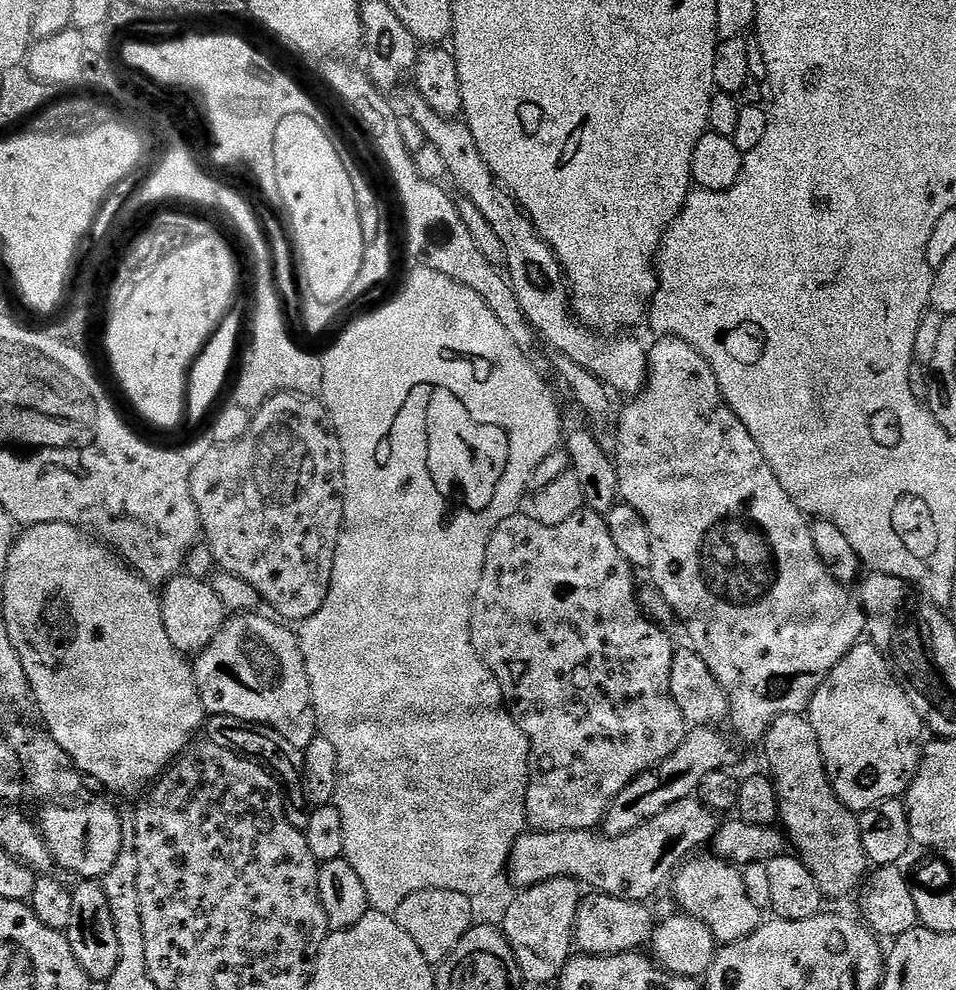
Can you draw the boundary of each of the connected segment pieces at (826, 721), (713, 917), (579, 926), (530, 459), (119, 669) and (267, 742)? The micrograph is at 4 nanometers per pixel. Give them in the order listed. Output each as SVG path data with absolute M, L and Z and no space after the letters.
M861 642L830 670L826 682L818 686L806 713L808 721L818 734L818 746L822 750L824 769L836 796L847 808L863 814L883 800L894 800L907 793L912 779L920 768L922 741L926 729L918 710L910 702L899 680L892 674L887 660L870 642Z
M711 858L712 860L696 859L689 859L674 876L676 900L680 903L679 911L683 915L698 918L698 922L706 922L706 926L710 926L710 930L714 934L717 945L720 946L733 944L750 934L754 934L754 930L759 928L762 923L762 917L760 917L762 916L762 909L754 906L754 902L750 902L750 898L746 895L746 882L742 882L741 869L737 865L727 864L719 858Z
M603 894L588 895L581 899L576 915L574 944L581 953L590 956L621 956L624 952L643 949L643 944L645 947L651 941L654 919L647 903Z
M417 267L417 268L416 268L416 269L415 269L415 271L416 271L416 273L414 273L414 274L413 274L413 276L412 276L412 277L410 277L410 278L409 278L409 280L408 280L408 285L406 285L406 286L405 286L405 288L404 288L404 289L402 289L402 290L401 290L401 292L400 292L400 293L398 293L398 294L397 294L397 296L396 296L396 297L394 297L394 298L393 298L393 300L392 300L392 301L390 301L390 302L389 302L389 304L384 304L384 305L382 305L382 306L381 306L381 308L380 308L380 309L378 309L378 310L377 310L377 312L372 312L372 313L370 313L370 314L369 314L369 316L364 316L364 317L362 317L362 318L361 318L361 320L356 320L356 321L354 321L354 322L353 322L353 324L352 324L352 325L350 325L350 326L349 326L349 328L348 328L348 329L346 329L346 330L345 330L345 332L344 332L344 333L342 333L342 334L341 334L341 336L340 336L340 337L338 337L338 338L337 338L337 340L336 340L336 345L334 345L334 346L333 346L333 348L332 348L332 349L330 349L330 350L329 350L329 352L328 352L328 353L326 353L326 354L325 354L325 353L323 353L323 356L322 356L322 359L323 359L323 362L324 362L324 373L323 373L323 374L322 374L322 386L321 386L321 387L320 387L320 390L319 390L319 395L320 395L320 396L321 396L321 397L322 397L322 403L323 403L323 406L324 406L324 409L326 409L326 411L328 411L328 413L329 413L329 414L330 414L330 418L331 418L331 419L332 419L332 425L333 425L333 426L334 426L334 430L335 430L335 431L336 431L336 433L337 433L337 434L338 434L338 438L339 438L339 439L340 439L340 441L341 441L341 442L342 442L342 458L343 458L343 459L344 459L344 528L343 528L343 529L342 529L342 530L341 530L341 531L340 531L340 541L339 541L339 542L338 542L338 546L337 546L337 547L336 547L336 553L335 553L335 554L334 554L334 570L333 570L333 571L332 571L332 577L331 577L331 578L330 578L330 590L329 590L329 591L328 591L328 593L327 593L327 594L326 594L326 602L322 602L322 610L318 610L318 614L314 614L314 615L313 615L313 616L311 616L311 618L310 618L310 619L308 619L308 620L306 620L306 621L303 621L303 623L301 623L301 624L300 624L300 625L299 625L299 628L298 628L298 639L299 639L299 642L300 642L300 649L301 649L301 650L302 650L302 658L303 658L303 659L304 659L304 665L305 665L305 666L306 666L306 674L307 674L307 675L308 675L308 677L309 677L309 678L310 678L310 690L311 690L311 691L312 691L312 705L313 705L313 706L314 706L314 714L315 714L315 715L316 715L316 727L317 727L317 729L318 729L318 732L319 732L319 735L322 735L322 736L325 736L325 737L326 737L326 738L330 738L330 742L334 742L334 746L335 746L335 747L336 747L336 748L337 748L337 750L338 750L338 790L337 790L337 791L336 791L336 799L335 799L335 801L334 801L334 807L335 807L335 808L336 808L336 809L337 809L337 810L338 810L338 814L342 814L342 831L343 831L343 832L344 832L344 833L346 833L346 846L345 846L345 847L344 847L344 854L343 854L343 859L345 859L345 860L348 860L348 861L349 861L349 862L350 862L350 866L354 866L354 870L355 870L355 871L356 871L356 873L357 873L357 874L358 874L358 878L362 878L362 886L366 886L366 898L367 898L367 899L368 899L368 907L369 907L369 909L371 909L371 911L374 911L374 912L381 912L381 913L382 913L382 914L386 914L386 915L387 915L387 916L391 916L391 915L393 915L393 914L394 914L394 913L395 913L395 912L396 912L396 911L397 911L397 910L398 910L398 906L402 906L402 902L406 902L406 898L410 898L410 894L418 894L418 890L430 890L430 889L431 889L431 888L433 888L433 889L434 889L434 890L454 890L454 891L455 891L455 892L457 892L457 893L458 893L458 894L466 894L466 895L467 895L467 896L470 896L470 897L473 897L473 898L476 898L476 897L479 897L479 896L478 896L478 894L479 894L479 892L484 892L484 891L486 891L486 890L487 890L487 888L488 888L488 887L490 887L490 886L491 886L491 884L492 884L492 883L494 883L494 882L495 882L495 880L496 880L496 879L498 879L498 878L499 878L499 876L500 876L500 872L501 872L501 876L502 876L502 873L503 873L503 872L504 872L504 871L505 871L505 868L506 868L506 865L507 865L507 862L508 862L508 858L509 858L509 856L511 856L511 854L512 854L512 848L513 848L513 847L514 847L514 845L515 845L515 844L516 844L516 840L517 840L517 839L518 839L518 838L519 838L519 837L520 837L520 835L522 835L522 833L523 833L523 832L524 832L524 831L525 831L525 828L526 828L526 817L525 817L525 815L524 815L524 799L525 799L525 798L526 798L526 790L527 790L527 789L528 789L528 739L527 739L527 738L526 738L526 734L522 734L522 730L521 730L521 729L520 729L520 728L519 728L519 727L518 727L518 725L517 725L517 724L516 724L516 723L515 723L515 722L514 722L514 718L513 718L513 717L512 717L512 716L511 716L511 714L510 714L510 713L509 713L509 712L507 712L507 711L506 711L506 705L505 705L505 702L504 702L504 695L502 695L502 694L501 694L501 693L500 693L500 688L499 688L499 687L498 687L498 686L497 686L497 685L496 685L496 679L494 679L494 678L493 678L493 677L492 677L492 673L491 673L491 672L489 672L489 670L488 670L488 668L487 668L487 667L486 667L486 666L485 666L485 665L484 665L484 664L483 664L483 662L481 662L481 661L480 661L480 656L479 656L479 654L477 654L477 653L476 653L476 647L475 647L475 646L473 646L473 645L472 645L472 629L471 629L471 627L472 627L472 599L473 599L473 598L474 598L474 597L475 597L475 596L476 596L476 594L477 594L477 590L478 590L478 586L480 586L480 585L481 585L481 582L482 582L482 570L483 570L483 569L484 569L484 563L485 563L485 562L486 562L486 546L487 546L487 545L488 545L488 543L489 543L489 542L490 542L490 538L491 538L491 537L492 537L492 535L493 535L493 534L494 534L494 530L498 530L498 526L499 526L499 525L500 525L500 524L501 524L501 522L502 522L502 521L503 521L503 520L505 520L505 519L506 519L506 518L510 518L510 517L511 517L511 516L515 516L515 515L517 515L517 513L519 513L519 512L520 512L520 511L521 511L521 508L520 508L520 503L522 503L522 502L523 502L523 500L524 500L524 491L526 491L526 490L527 490L527 488L530 488L530 485L531 485L531 484L532 484L532 475L533 475L533 474L534 474L534 470L535 470L535 469L536 469L536 467L537 467L537 466L538 466L538 462L542 462L542 458L546 458L546 454L550 454L550 453L551 453L551 452L555 452L555 451L557 451L557 449L559 449L559 448L560 448L560 447L561 447L561 444L562 444L562 433L563 433L563 432L564 432L564 431L565 431L565 428L564 428L564 424L563 424L563 422L562 422L562 421L560 421L560 404L559 404L559 402L558 402L558 401L556 401L556 396L555 396L555 394L554 394L554 393L552 393L552 388L551 388L551 386L550 386L550 385L548 385L548 384L547 384L547 382L546 382L546 381L544 381L544 380L543 380L543 378L542 378L542 377L540 377L540 371L541 371L541 369L540 369L540 368L539 368L539 367L537 367L537 365L535 365L535 364L531 364L531 362L530 362L530 361L528 361L528 360L527 360L527 359L526 359L526 358L525 358L525 356L524 356L524 355L523 355L523 354L522 354L522 350L521 350L521 349L520 349L520 348L519 348L519 347L518 347L518 346L517 346L517 344L514 344L514 343L513 343L513 342L512 342L512 339L511 339L511 338L510 338L510 334L506 334L506 330L505 330L505 328L504 328L504 327L502 327L502 322L498 322L498 321L497 321L497 320L496 320L496 319L495 319L495 318L494 318L494 314L493 314L493 313L492 313L492 311L491 311L491 310L490 310L490 306L486 306L486 302L482 302L482 298L478 298L478 294L474 294L474 290L470 290L470 289L469 289L469 288L467 288L467 286L466 286L466 285L465 285L465 284L459 284L459 283L458 283L458 282L454 282L454 281L453 281L453 280L451 280L451 279L450 279L450 278L446 278L446 274L438 274L438 273L437 273L437 272L435 272L435 271L434 271L434 270L430 270L430 269L429 269L429 268L422 268L422 267Z
M34 524L15 537L12 553L8 555L6 578L2 582L4 588L4 612L2 619L6 622L6 630L10 634L10 642L22 662L30 696L36 699L40 707L40 716L44 719L43 727L48 735L62 746L64 753L72 759L73 765L89 781L97 780L104 788L112 792L136 792L147 789L157 778L164 775L166 769L193 743L196 731L206 724L204 703L192 673L192 664L185 653L180 652L170 642L170 638L161 630L160 596L157 589L149 585L147 580L132 571L115 552L106 544L100 543L95 536L83 532L69 524Z
M213 716L207 721L207 739L214 746L222 746L222 750L230 750L266 770L270 778L280 787L280 797L284 799L284 813L286 818L295 828L303 830L312 817L306 794L304 793L304 753L294 747L278 730L274 730L269 724L255 724L229 716Z

